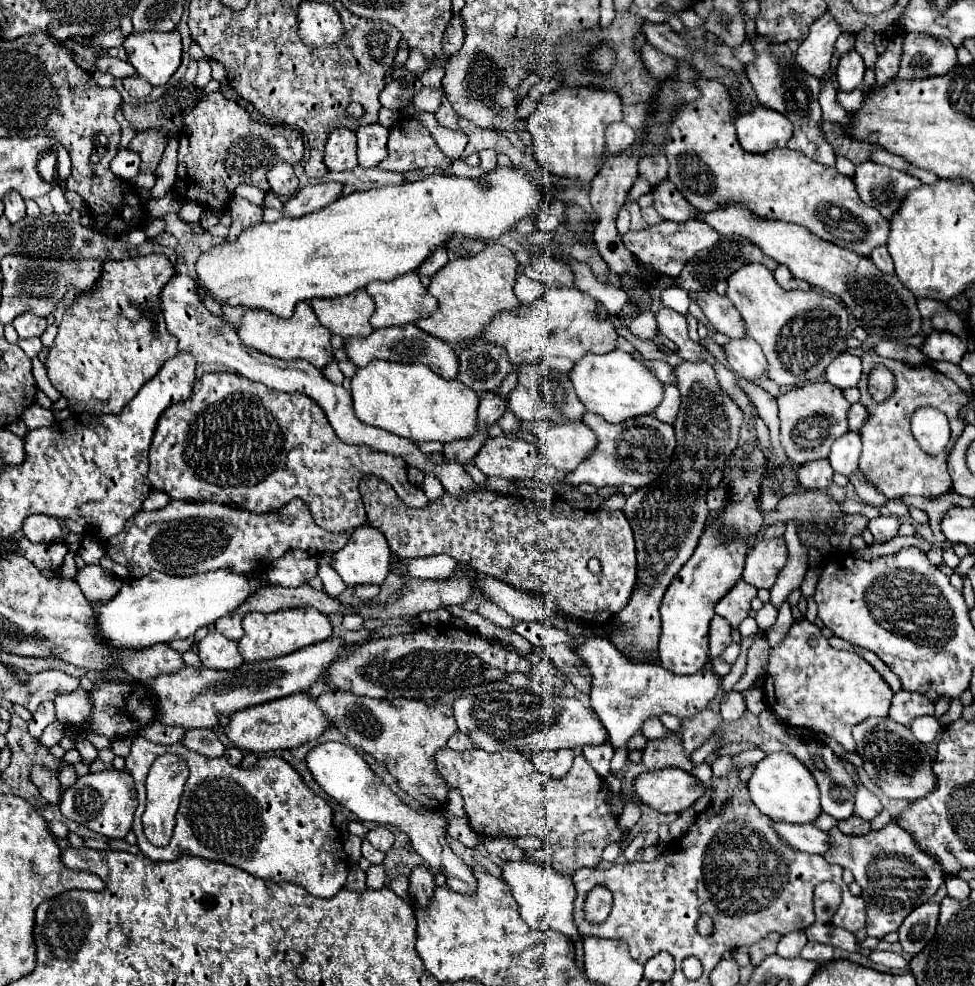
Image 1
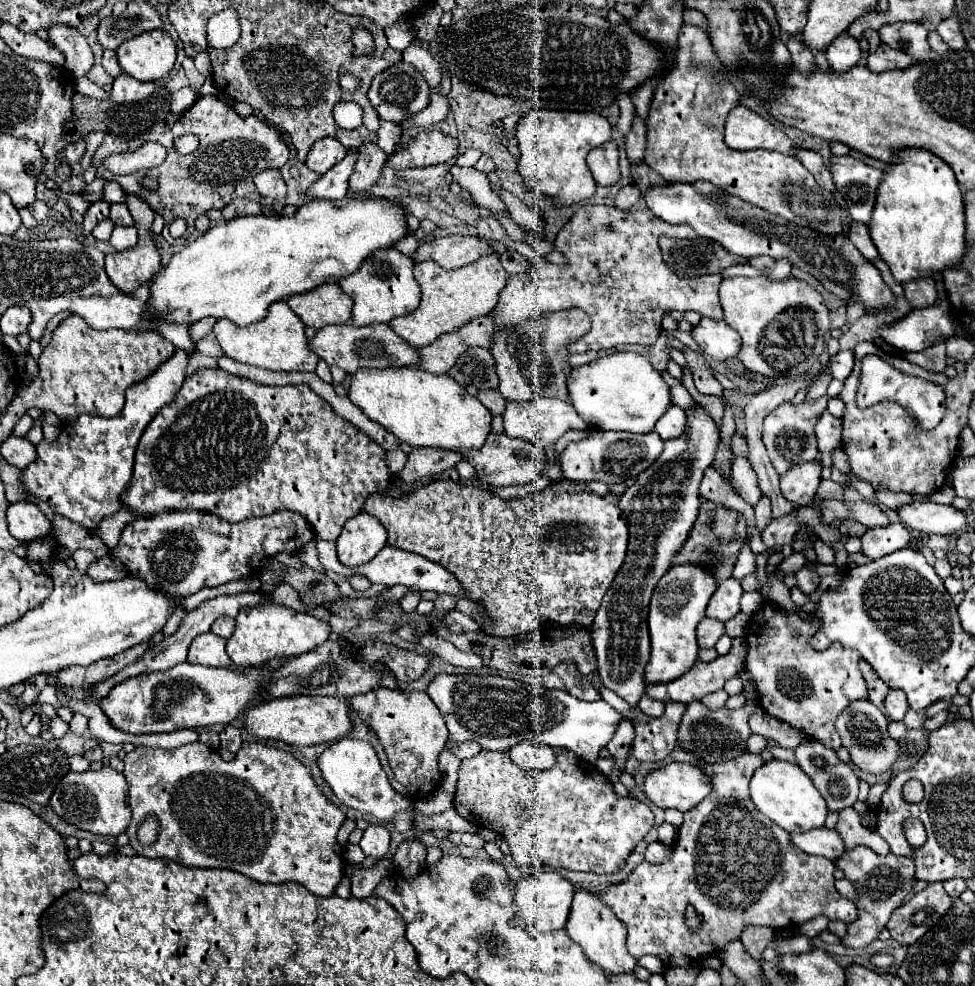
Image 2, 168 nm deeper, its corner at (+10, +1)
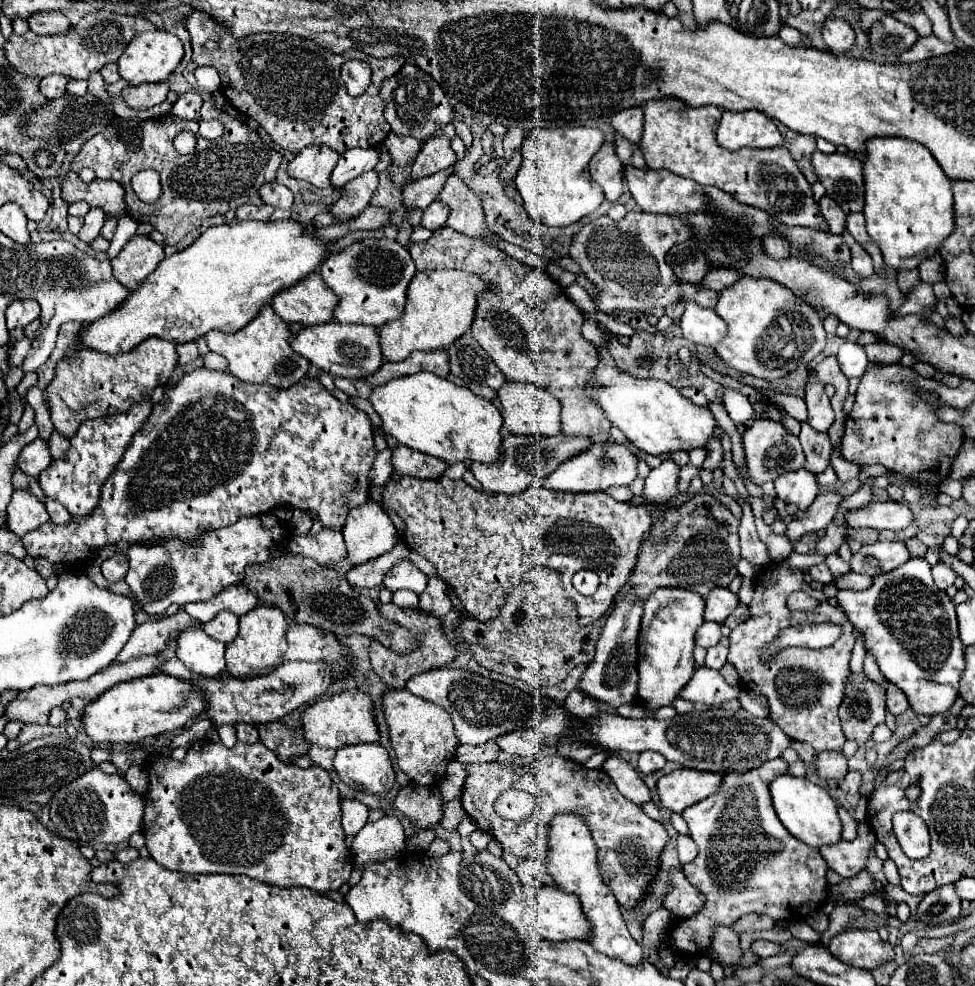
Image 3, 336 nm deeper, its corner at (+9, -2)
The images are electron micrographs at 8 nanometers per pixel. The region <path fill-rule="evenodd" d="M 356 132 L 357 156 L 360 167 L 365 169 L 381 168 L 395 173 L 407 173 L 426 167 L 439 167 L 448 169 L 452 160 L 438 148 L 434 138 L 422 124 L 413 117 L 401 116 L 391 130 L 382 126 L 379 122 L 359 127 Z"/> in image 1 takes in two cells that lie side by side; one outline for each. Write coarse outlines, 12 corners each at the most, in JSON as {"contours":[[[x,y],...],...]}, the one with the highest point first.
{"contours":[[[401,116],[379,168],[448,169],[452,160],[413,117]],[[379,122],[356,132],[360,167],[379,168],[388,158],[390,130]]]}

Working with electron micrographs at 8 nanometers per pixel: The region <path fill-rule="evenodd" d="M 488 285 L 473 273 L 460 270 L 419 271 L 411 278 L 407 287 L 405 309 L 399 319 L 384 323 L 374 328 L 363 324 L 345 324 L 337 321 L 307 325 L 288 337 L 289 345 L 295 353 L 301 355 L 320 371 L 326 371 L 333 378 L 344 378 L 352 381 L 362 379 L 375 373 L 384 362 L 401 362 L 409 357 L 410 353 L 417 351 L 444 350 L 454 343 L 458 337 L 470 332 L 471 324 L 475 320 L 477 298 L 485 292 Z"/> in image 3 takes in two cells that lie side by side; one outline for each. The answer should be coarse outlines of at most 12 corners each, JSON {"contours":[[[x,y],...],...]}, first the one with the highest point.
{"contours":[[[419,271],[399,319],[377,328],[384,362],[470,332],[488,285]],[[307,325],[289,345],[320,371],[352,381],[380,369],[377,328]]]}

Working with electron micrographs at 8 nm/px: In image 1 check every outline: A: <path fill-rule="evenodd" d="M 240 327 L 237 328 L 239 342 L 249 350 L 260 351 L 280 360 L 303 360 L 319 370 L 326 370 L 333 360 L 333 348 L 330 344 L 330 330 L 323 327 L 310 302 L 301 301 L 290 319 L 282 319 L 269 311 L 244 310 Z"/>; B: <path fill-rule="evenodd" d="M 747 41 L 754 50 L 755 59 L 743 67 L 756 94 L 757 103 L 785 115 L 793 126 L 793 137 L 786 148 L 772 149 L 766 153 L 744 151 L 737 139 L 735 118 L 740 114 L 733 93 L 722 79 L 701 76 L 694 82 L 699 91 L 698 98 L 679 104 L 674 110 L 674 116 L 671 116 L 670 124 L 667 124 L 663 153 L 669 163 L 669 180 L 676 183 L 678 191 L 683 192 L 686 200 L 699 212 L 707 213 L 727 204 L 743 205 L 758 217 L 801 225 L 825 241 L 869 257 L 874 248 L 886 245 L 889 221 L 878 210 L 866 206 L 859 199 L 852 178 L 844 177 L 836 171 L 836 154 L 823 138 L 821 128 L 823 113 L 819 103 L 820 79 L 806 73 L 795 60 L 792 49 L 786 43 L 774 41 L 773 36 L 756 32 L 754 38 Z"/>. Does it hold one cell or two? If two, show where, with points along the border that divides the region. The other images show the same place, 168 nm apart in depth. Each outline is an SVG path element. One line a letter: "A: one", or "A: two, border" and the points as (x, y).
A: one
B: two, border (786, 146), (805, 154), (819, 164), (826, 167), (834, 167)

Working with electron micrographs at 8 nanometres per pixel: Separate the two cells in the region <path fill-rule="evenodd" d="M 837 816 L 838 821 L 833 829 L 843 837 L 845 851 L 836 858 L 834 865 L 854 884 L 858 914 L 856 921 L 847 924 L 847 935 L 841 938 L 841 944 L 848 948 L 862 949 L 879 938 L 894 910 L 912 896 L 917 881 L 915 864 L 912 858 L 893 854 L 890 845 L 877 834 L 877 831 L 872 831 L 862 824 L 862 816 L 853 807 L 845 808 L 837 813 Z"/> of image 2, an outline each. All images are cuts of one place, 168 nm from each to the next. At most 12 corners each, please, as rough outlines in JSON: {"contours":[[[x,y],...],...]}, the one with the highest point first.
{"contours":[[[853,807],[837,813],[835,832],[845,851],[868,846],[880,855],[890,845],[862,824]],[[861,845],[836,858],[858,918],[841,944],[879,938],[917,881],[907,856]]]}

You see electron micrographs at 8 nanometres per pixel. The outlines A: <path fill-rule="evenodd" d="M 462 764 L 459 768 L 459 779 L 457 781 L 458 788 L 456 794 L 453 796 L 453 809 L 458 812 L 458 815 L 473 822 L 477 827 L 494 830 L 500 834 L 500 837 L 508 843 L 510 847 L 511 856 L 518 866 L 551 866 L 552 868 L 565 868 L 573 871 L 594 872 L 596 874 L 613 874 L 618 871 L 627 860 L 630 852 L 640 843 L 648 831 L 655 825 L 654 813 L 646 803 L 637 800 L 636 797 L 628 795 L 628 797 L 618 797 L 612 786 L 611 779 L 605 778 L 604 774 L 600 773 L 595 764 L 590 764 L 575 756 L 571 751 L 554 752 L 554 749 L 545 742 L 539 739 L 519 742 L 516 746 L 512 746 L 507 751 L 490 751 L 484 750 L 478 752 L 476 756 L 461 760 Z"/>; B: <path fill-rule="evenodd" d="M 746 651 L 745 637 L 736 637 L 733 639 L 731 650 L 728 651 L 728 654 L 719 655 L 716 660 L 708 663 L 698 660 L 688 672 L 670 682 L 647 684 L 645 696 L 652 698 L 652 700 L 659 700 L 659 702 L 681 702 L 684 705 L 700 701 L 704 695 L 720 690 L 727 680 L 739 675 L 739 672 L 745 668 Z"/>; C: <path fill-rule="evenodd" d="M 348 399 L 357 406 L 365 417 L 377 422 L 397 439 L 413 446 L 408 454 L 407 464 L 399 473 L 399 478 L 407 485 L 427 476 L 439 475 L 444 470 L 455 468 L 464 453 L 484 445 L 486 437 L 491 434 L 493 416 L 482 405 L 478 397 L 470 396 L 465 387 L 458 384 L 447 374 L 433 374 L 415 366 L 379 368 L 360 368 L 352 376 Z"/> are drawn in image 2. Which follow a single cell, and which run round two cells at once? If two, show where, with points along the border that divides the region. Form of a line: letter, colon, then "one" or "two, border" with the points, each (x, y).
A: two, border (507, 750), (509, 757), (517, 765), (535, 771), (548, 769), (554, 765), (557, 753)
B: one
C: two, border (414, 447), (443, 447), (446, 449), (456, 449), (463, 454)

